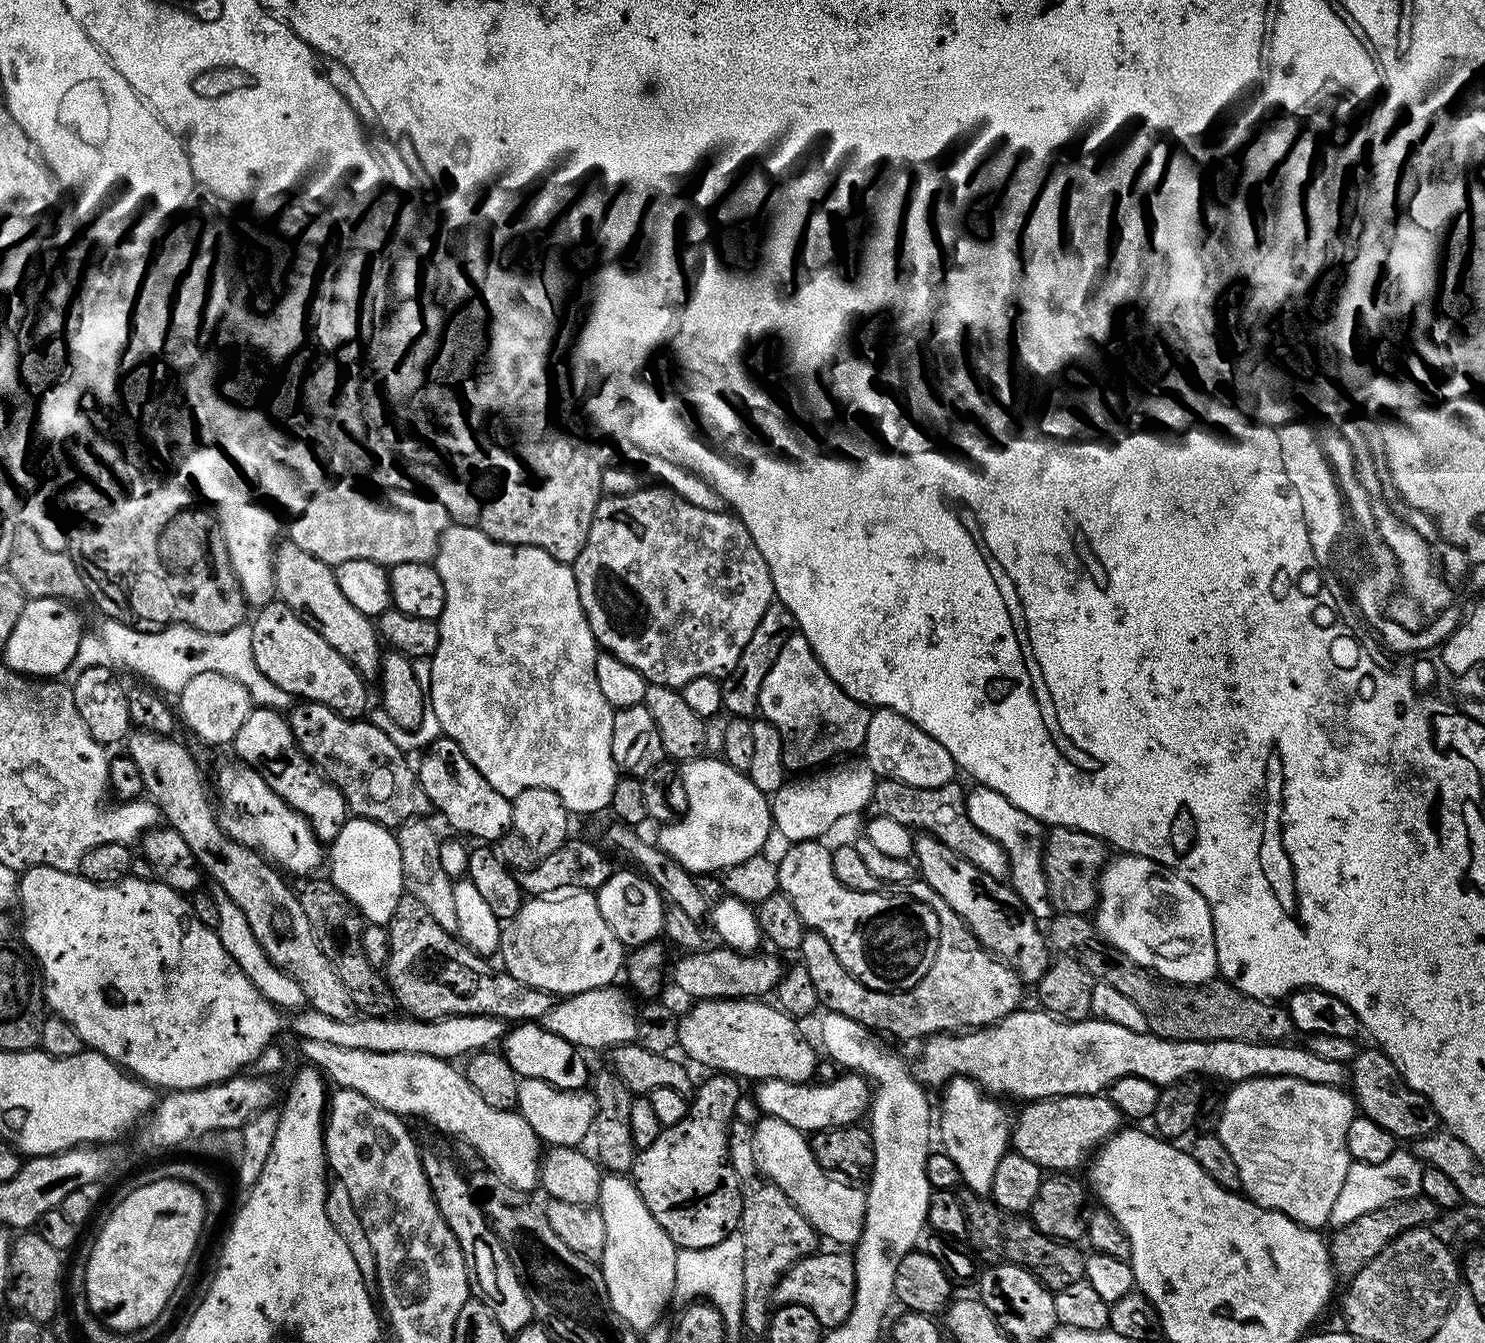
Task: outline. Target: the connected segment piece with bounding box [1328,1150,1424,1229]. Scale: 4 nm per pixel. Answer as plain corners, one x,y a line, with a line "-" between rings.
1397,1150
1386,1158
1386,1162
1373,1164
1352,1163
1346,1170
1346,1182
1342,1182
1342,1190
1338,1190
1338,1198
1334,1201
1334,1210
1330,1210
1328,1224
1333,1229
1354,1222
1354,1218
1362,1218
1362,1214
1370,1214
1370,1210
1378,1210
1395,1200
1405,1200
1408,1196
1421,1195
1422,1174
1424,1168
1411,1151

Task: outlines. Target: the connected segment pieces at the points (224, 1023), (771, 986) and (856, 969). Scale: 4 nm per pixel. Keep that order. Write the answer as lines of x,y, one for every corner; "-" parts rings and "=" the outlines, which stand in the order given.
38,866
27,869
19,877
18,908
24,911
24,940
27,951
34,957
38,971
43,977
44,1003
49,1013
65,1020
73,1030
84,1039
91,1051
101,1052
106,1059
119,1064
125,1072
135,1079
144,1081
153,1089
181,1092
191,1088
205,1088
223,1080
229,1080
241,1070
254,1065
256,1060
265,1055
268,1043
280,1032
281,1009
271,1004
242,974
242,970
226,954
222,942
213,929
207,928
195,916
191,903
181,893
170,890
170,886
159,880
121,880
119,884
95,884
76,872
54,870
50,866
=
727,946
720,948
705,947
701,951
684,952
681,960
671,965
670,980
676,983
676,988
686,995
697,1000
743,1000
745,998
764,998
775,993
776,983
784,977
785,965
780,964
781,957
776,954
772,956
760,956
761,954
745,954
737,952
736,949
=
819,839
815,840
797,840
784,852
784,857
779,857
776,869
778,870
778,882
780,883
780,891
786,894
786,898
790,898
790,902
794,902
794,907
798,909
798,915
802,918
805,929
822,934
822,938
826,938
826,942
830,942
830,950
834,950
834,954
838,958
838,962
842,962
842,966
854,978
858,978
858,982
862,982
870,990
878,990
879,992
907,992
911,993
912,989
918,986
918,982
922,982
922,978
928,976
930,966
934,966
934,958
940,949
940,913
935,907
931,908
928,904
923,904
920,900
907,900
904,896
887,896
884,890
878,892
859,892
858,890
850,890
846,886
842,886
842,882
838,882
838,878
834,878
834,862
832,861
832,848
829,845
820,844

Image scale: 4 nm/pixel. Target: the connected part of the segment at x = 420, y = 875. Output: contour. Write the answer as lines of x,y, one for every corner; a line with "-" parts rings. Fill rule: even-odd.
413,818
395,829
394,835
400,853
402,854
402,874
404,875
404,890
422,902
430,916
438,922
446,932
456,934
458,928
457,908
454,906
454,880
442,870
439,862
439,846
441,837
436,836
434,829
424,818

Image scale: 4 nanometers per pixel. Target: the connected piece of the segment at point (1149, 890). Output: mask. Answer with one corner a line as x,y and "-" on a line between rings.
1116,854
1105,863
1098,881
1094,923
1101,936
1118,951
1173,984
1204,984
1217,975
1212,911
1206,898
1179,874
1150,858

